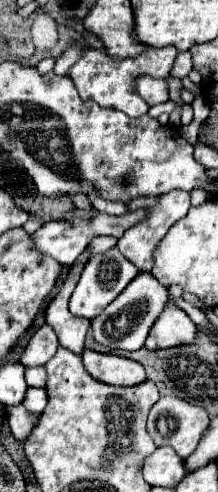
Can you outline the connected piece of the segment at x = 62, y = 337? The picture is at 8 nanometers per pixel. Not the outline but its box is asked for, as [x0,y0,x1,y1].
[45,249,89,354]

